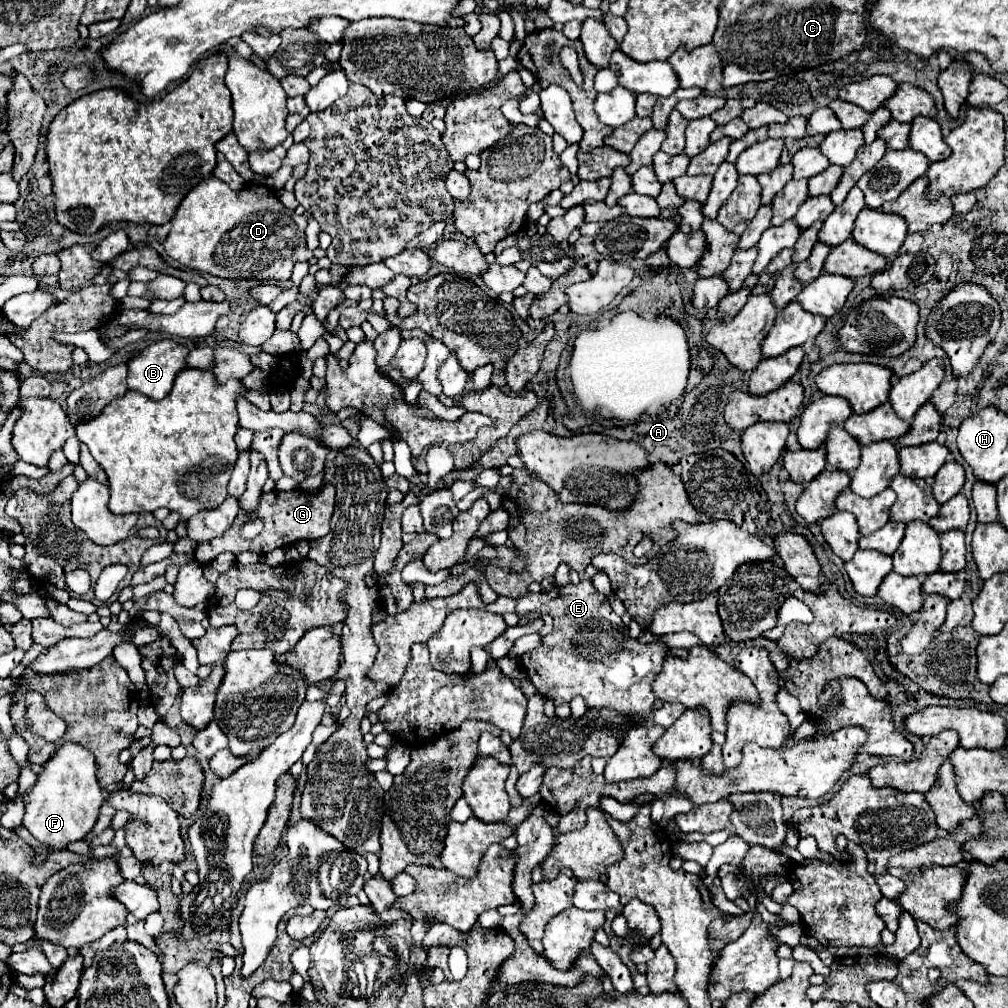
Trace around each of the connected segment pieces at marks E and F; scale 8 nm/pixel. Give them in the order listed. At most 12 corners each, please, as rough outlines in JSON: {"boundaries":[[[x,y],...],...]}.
{"boundaries":[[[592,580],[516,598],[554,618],[520,658],[544,698],[646,722],[666,646]],[[64,742],[24,800],[52,850],[82,840],[104,802],[94,754]]]}

